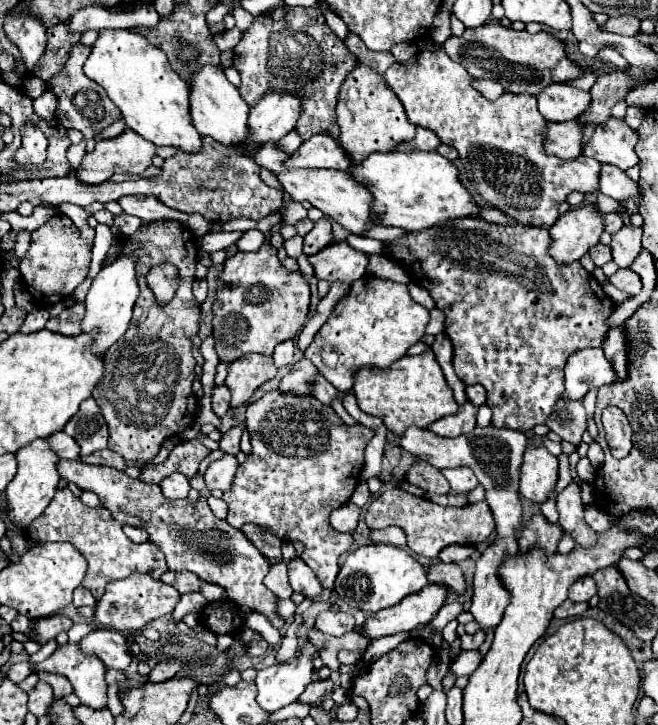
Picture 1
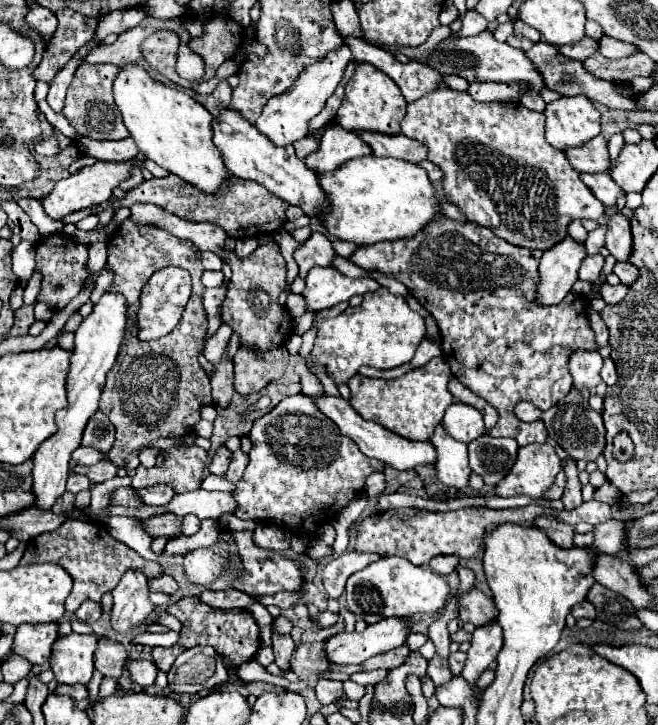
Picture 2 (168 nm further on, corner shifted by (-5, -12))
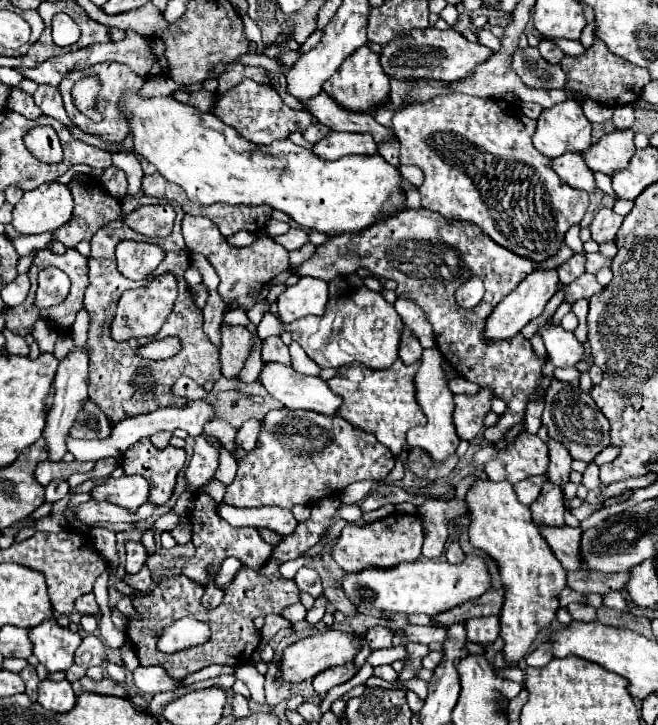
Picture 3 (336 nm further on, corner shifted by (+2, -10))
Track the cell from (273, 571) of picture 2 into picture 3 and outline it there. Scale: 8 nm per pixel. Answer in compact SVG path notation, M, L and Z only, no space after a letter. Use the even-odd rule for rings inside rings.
M197 492L195 494L195 510L189 514L189 522L193 526L193 544L197 548L195 556L189 560L189 564L183 568L183 574L203 586L211 584L211 574L209 574L209 566L221 566L221 562L229 556L235 556L243 566L253 568L253 570L261 570L271 554L273 554L273 546L269 546L267 542L261 540L259 532L255 528L235 528L229 526L219 514L217 514L217 504L213 502L211 496L207 496L205 492Z

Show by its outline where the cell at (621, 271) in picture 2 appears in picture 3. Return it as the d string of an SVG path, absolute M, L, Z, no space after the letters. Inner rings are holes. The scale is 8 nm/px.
M597 252L597 254L585 254L585 258L587 258L587 264L585 264L587 272L599 272L603 268L611 268L611 260L605 258L601 252Z

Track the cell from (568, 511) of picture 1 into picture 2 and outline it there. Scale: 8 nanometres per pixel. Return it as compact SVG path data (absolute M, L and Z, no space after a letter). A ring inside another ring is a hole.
M572 458L564 460L564 474L566 474L566 488L564 488L562 502L564 502L564 508L570 510L570 508L576 508L582 504L582 494L580 494L582 484L578 480L578 468Z

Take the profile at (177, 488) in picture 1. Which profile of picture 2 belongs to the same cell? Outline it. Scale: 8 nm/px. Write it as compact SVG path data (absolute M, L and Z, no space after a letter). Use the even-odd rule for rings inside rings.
M154 484L154 486L148 486L148 488L134 490L134 492L138 494L138 498L140 498L144 504L152 504L152 506L168 504L168 500L172 500L172 496L174 496L172 488L162 486L162 484Z

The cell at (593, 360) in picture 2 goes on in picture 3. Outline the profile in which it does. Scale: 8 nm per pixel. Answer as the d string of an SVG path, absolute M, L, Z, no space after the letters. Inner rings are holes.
M547 322L539 328L539 334L543 336L547 356L555 368L575 368L583 360L585 348L573 332L567 332L561 326L551 326L551 322Z

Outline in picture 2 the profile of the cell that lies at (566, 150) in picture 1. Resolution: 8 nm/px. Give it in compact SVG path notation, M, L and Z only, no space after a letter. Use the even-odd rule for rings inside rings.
M602 136L590 140L588 144L584 144L584 148L570 148L566 156L572 168L578 172L604 172L610 166L608 144Z

